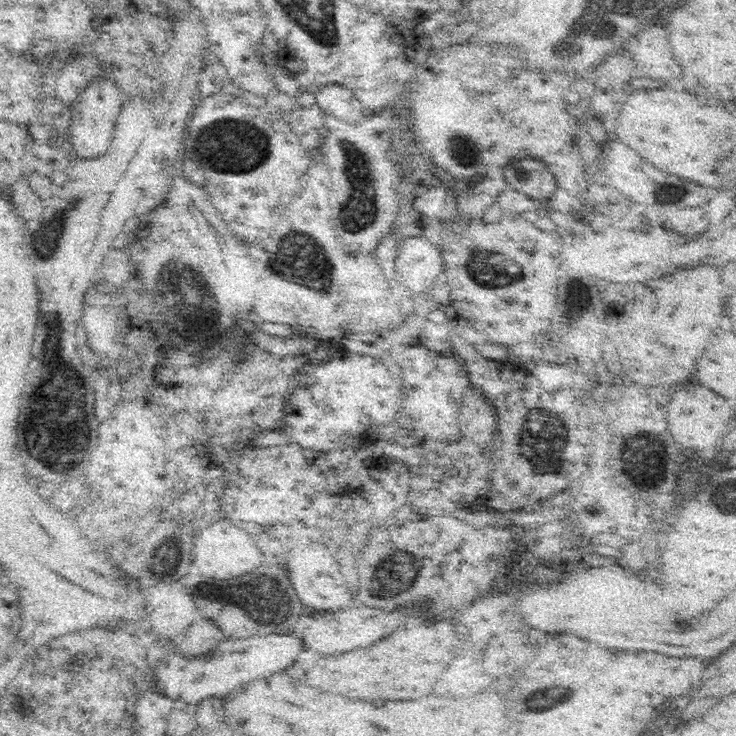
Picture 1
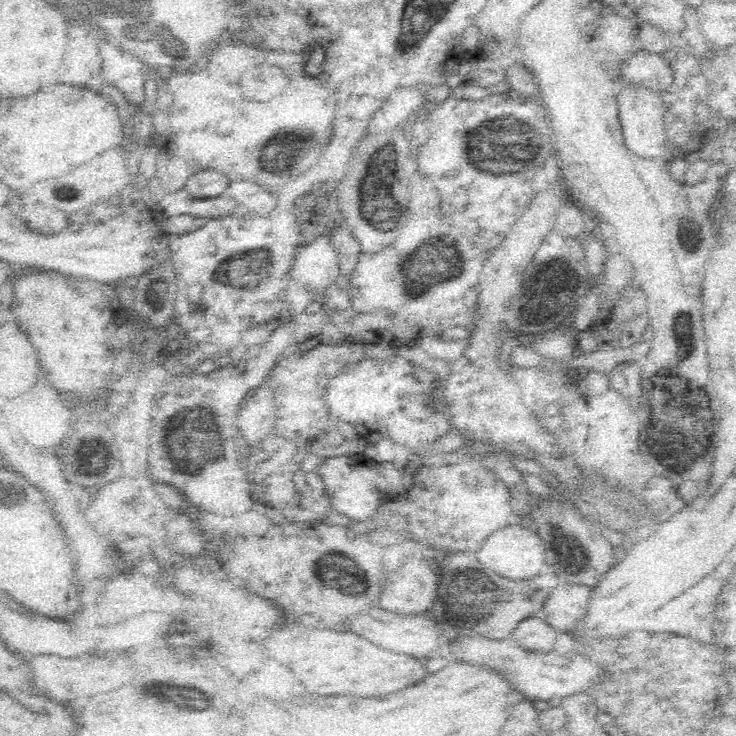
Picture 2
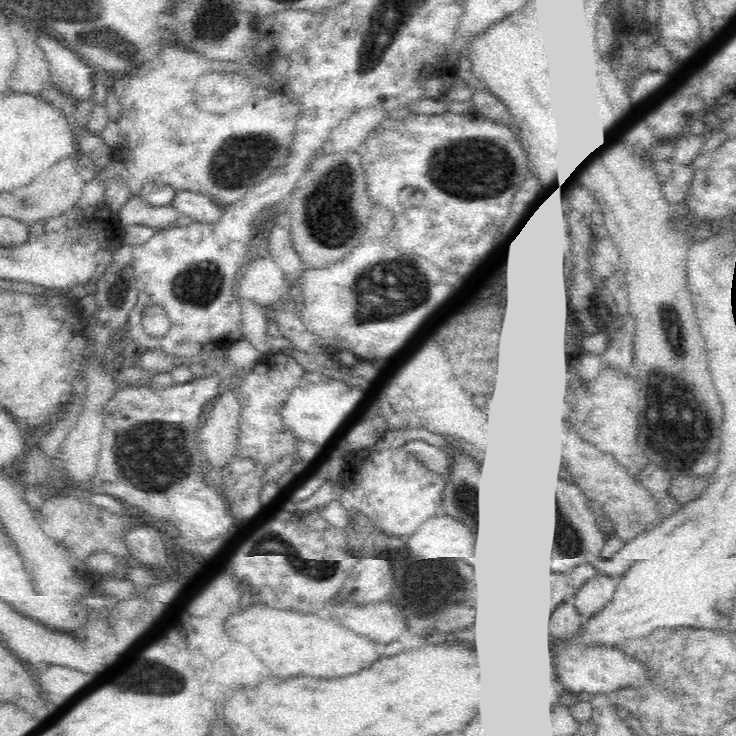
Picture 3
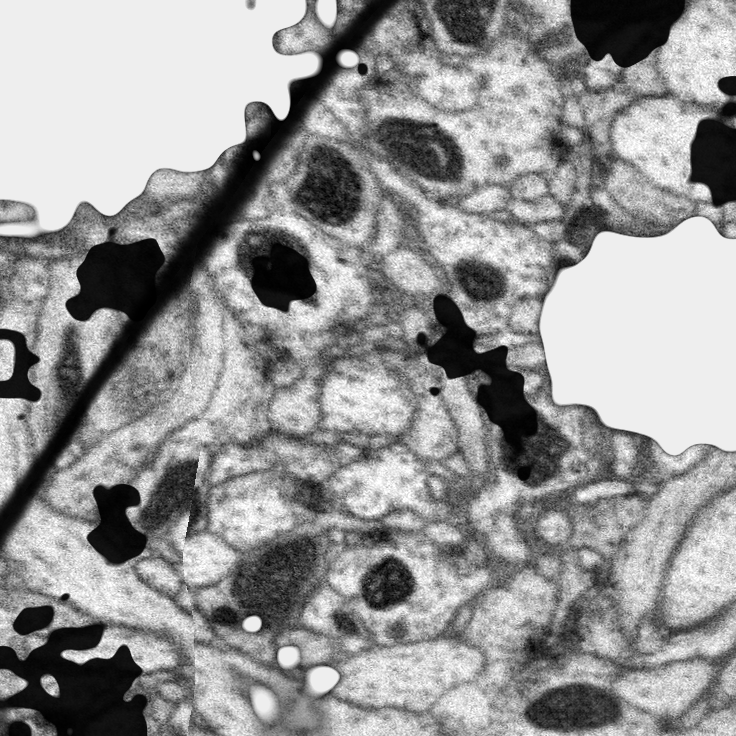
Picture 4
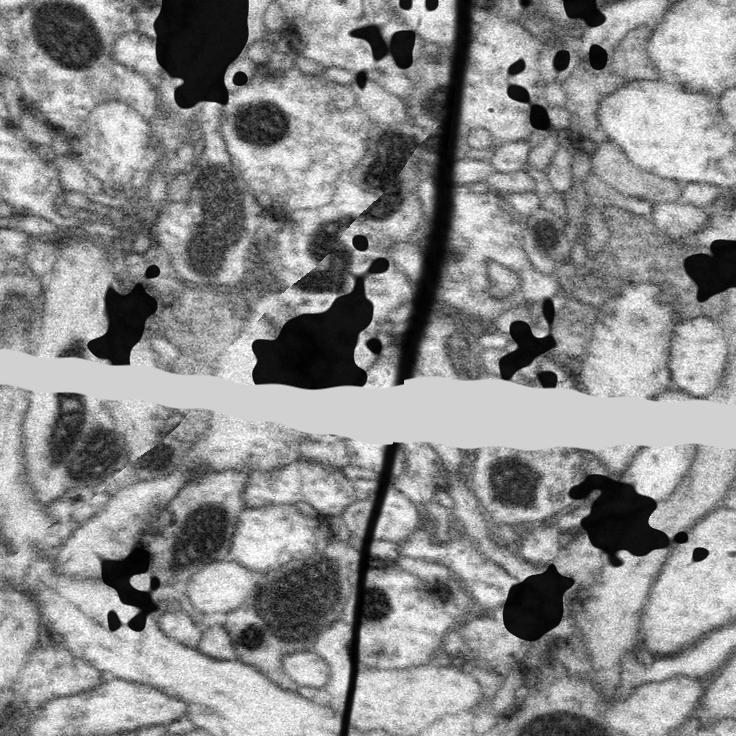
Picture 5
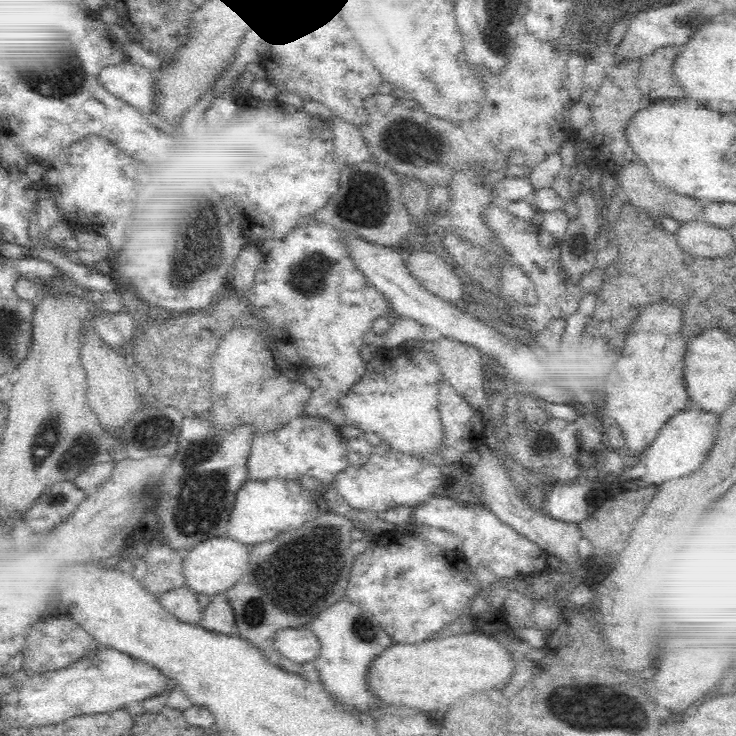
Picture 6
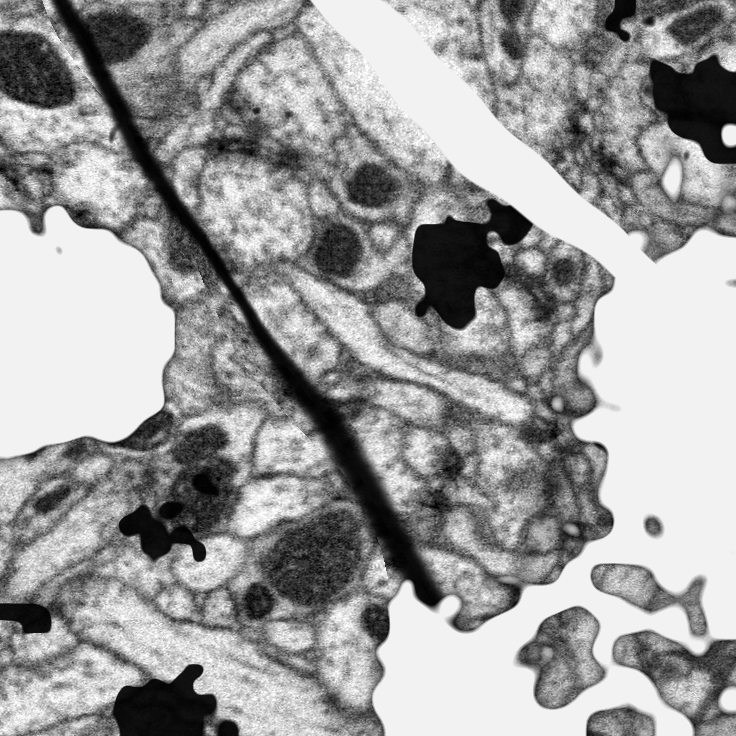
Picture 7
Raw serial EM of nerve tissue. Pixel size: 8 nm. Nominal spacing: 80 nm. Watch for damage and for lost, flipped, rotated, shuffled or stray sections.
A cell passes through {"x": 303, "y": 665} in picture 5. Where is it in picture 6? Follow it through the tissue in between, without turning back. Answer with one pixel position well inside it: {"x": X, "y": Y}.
{"x": 300, "y": 645}

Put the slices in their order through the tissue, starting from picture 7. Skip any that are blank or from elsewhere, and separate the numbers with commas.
7, 6, 5, 4, 3, 2, 1

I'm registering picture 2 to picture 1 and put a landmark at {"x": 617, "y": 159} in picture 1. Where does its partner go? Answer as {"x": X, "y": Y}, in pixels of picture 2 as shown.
{"x": 118, "y": 159}

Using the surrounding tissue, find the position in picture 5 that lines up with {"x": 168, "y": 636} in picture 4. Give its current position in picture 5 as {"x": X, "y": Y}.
{"x": 187, "y": 688}

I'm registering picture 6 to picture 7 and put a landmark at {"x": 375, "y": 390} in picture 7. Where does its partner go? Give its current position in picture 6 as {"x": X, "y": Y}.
{"x": 416, "y": 341}

